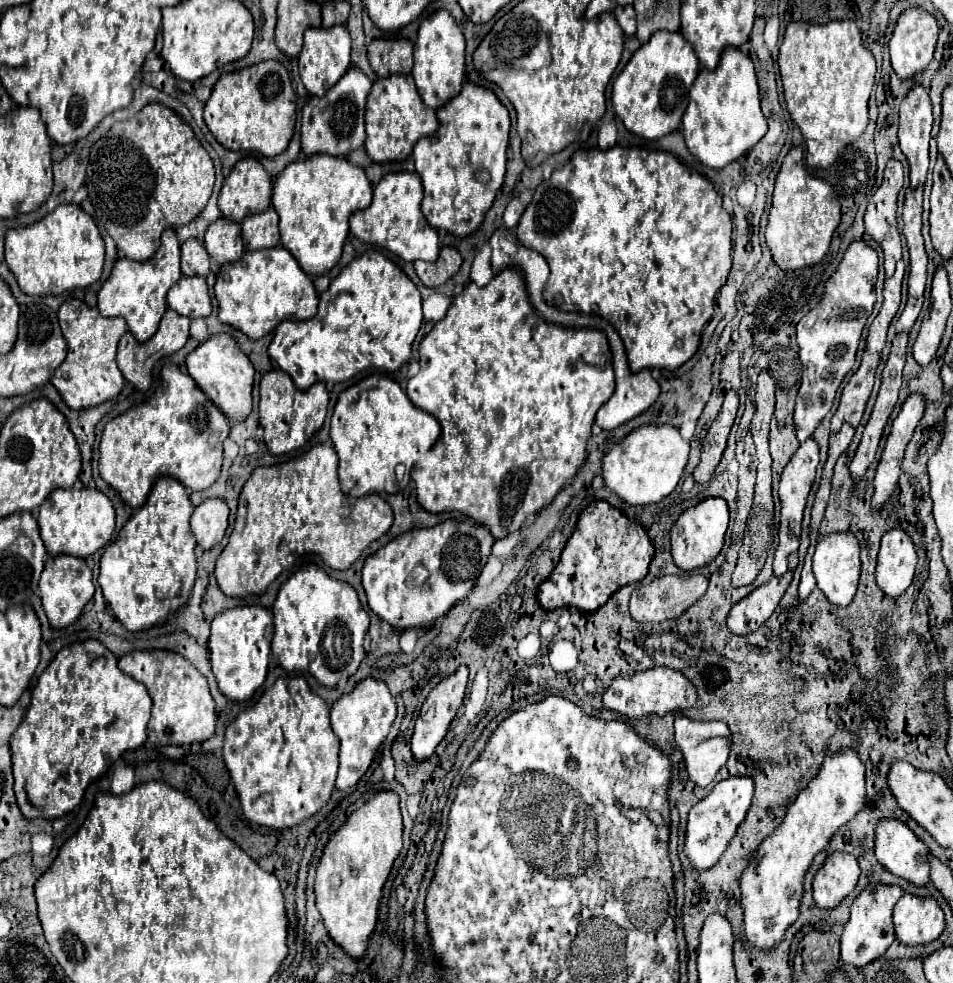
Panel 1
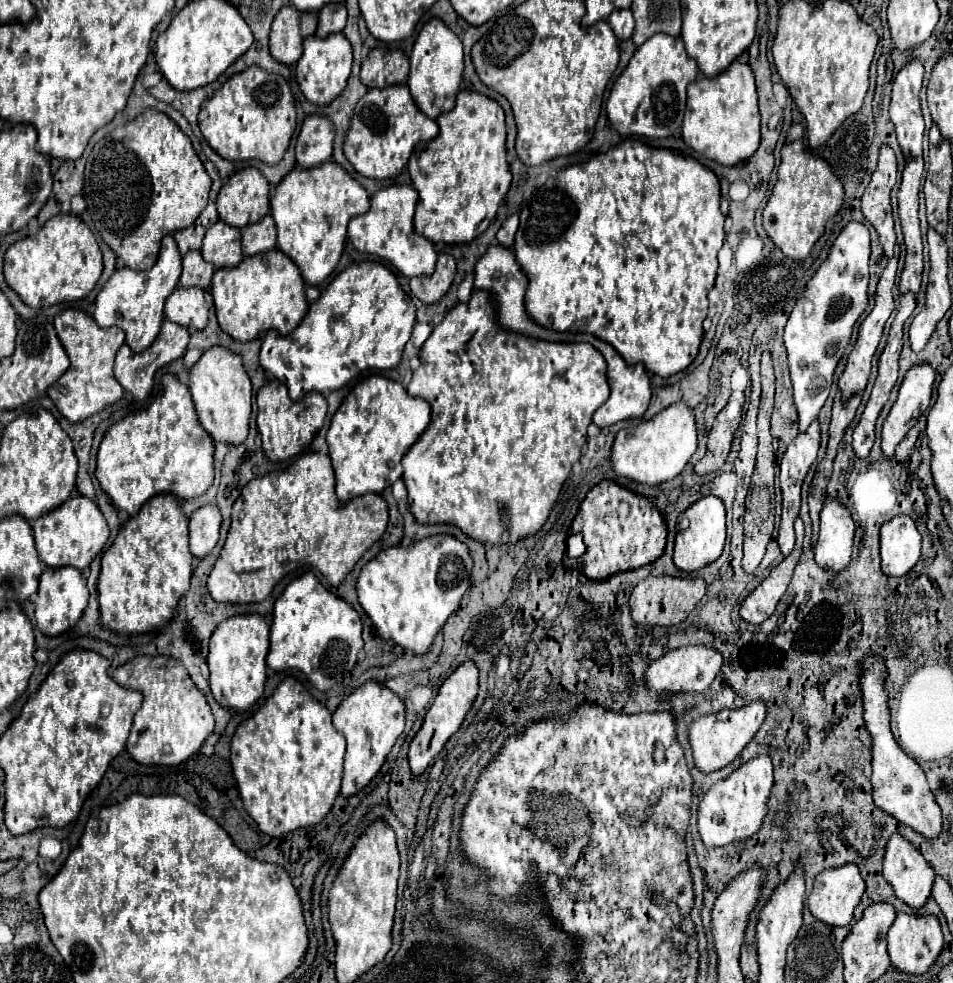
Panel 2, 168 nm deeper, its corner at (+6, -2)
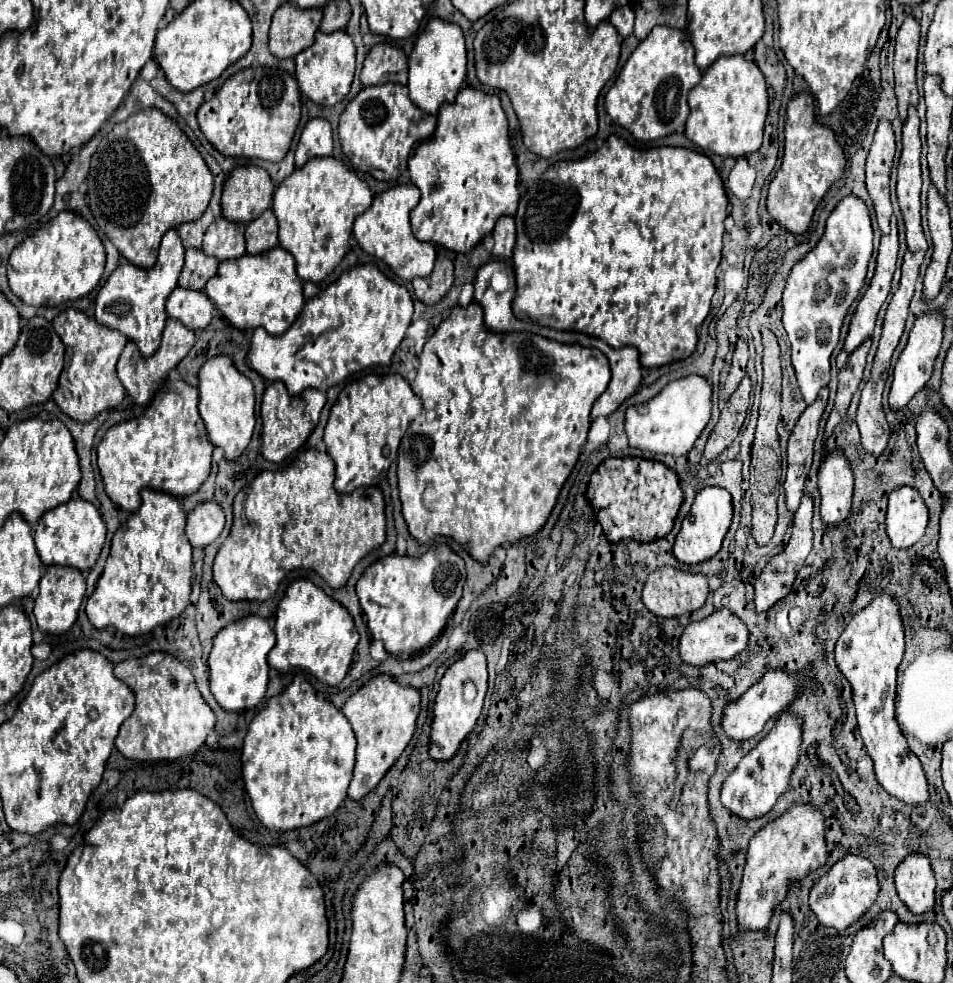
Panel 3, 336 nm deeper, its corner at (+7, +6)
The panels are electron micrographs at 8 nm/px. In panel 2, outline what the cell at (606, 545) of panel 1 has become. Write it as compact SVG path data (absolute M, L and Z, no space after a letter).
M612 480L600 482L586 494L576 518L572 520L570 532L584 534L586 552L578 558L566 558L566 566L572 570L578 568L592 580L606 580L616 572L636 570L654 562L664 552L664 540L668 536L666 520L662 512L658 512L656 504L650 498L630 492Z

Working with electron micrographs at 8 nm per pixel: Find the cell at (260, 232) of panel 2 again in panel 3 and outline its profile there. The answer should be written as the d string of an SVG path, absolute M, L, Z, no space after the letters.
M271 210L263 212L257 220L249 222L245 228L247 252L257 254L277 246L277 218Z

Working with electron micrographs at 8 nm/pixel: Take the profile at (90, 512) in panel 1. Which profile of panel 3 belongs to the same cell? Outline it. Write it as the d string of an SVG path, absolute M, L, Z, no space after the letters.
M73 496L69 502L45 512L35 524L33 538L39 558L45 566L71 566L77 570L91 570L105 544L105 522L99 510L81 496Z

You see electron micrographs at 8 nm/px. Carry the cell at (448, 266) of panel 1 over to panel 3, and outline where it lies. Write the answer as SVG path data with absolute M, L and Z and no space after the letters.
M439 256L433 272L425 278L413 278L413 292L425 304L437 304L453 284L453 262L447 256Z

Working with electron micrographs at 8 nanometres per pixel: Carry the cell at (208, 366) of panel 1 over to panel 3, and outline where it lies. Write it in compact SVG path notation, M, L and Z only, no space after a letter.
M219 354L209 358L199 370L199 414L207 426L209 440L215 446L225 450L229 460L235 460L247 448L253 428L255 428L255 396L253 384L247 376L243 376L231 356Z

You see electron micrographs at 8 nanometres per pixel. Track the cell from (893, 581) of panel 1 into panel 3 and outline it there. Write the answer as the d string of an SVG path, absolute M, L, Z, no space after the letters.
M901 486L889 494L887 536L895 550L907 550L917 544L927 526L927 506L917 490Z

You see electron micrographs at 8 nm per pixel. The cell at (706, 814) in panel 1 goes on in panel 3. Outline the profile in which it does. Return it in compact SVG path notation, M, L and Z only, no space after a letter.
M793 714L781 716L777 720L777 726L725 778L721 786L723 808L743 820L755 820L765 816L787 788L791 770L799 758L799 744L801 744L801 718Z

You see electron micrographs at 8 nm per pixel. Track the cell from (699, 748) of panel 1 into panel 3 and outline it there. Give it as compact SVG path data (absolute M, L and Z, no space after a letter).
M769 670L757 684L753 684L741 698L729 702L725 708L723 708L723 716L721 716L721 728L723 732L735 740L735 742L745 742L745 740L751 740L755 738L765 722L775 716L777 712L781 712L785 706L791 704L791 700L797 696L797 690L801 686L809 686L811 682L809 680L803 680L803 678L797 678L797 676L791 676L791 674L785 674L781 670Z

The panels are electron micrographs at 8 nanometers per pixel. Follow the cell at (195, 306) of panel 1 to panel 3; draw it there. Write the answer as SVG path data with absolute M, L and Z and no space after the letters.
M177 286L167 298L167 314L169 318L183 322L191 330L201 330L213 318L213 304L201 290Z

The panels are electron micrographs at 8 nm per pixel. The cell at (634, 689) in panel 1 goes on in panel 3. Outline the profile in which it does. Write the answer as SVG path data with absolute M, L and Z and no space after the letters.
M719 610L699 622L691 622L683 630L683 634L679 638L679 656L685 664L705 666L705 664L711 664L717 660L731 660L741 650L745 650L745 646L747 646L745 624L739 618L735 618L729 610Z

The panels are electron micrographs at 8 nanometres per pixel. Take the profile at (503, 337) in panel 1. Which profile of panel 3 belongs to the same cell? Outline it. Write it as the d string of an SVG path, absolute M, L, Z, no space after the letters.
M471 302L467 308L463 306L451 308L449 318L439 324L439 328L425 342L423 352L419 354L419 370L415 380L411 382L411 388L417 396L423 398L423 414L407 428L407 434L403 436L399 446L399 466L397 466L399 496L403 504L403 516L411 536L423 544L433 536L451 536L475 560L487 562L487 558L497 546L511 544L517 542L521 536L535 534L547 522L557 502L557 494L581 454L581 446L585 444L591 426L591 416L589 416L591 406L605 392L609 378L611 378L609 362L597 348L587 348L581 344L559 344L555 340L543 336L531 336L527 332L491 332L483 324L483 308L477 302Z

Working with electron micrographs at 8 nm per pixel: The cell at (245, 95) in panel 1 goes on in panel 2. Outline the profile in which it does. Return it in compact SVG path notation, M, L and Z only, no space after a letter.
M258 66L232 76L216 96L204 102L198 114L198 126L210 148L224 160L262 160L264 164L278 164L290 146L296 130L296 106L288 82Z

